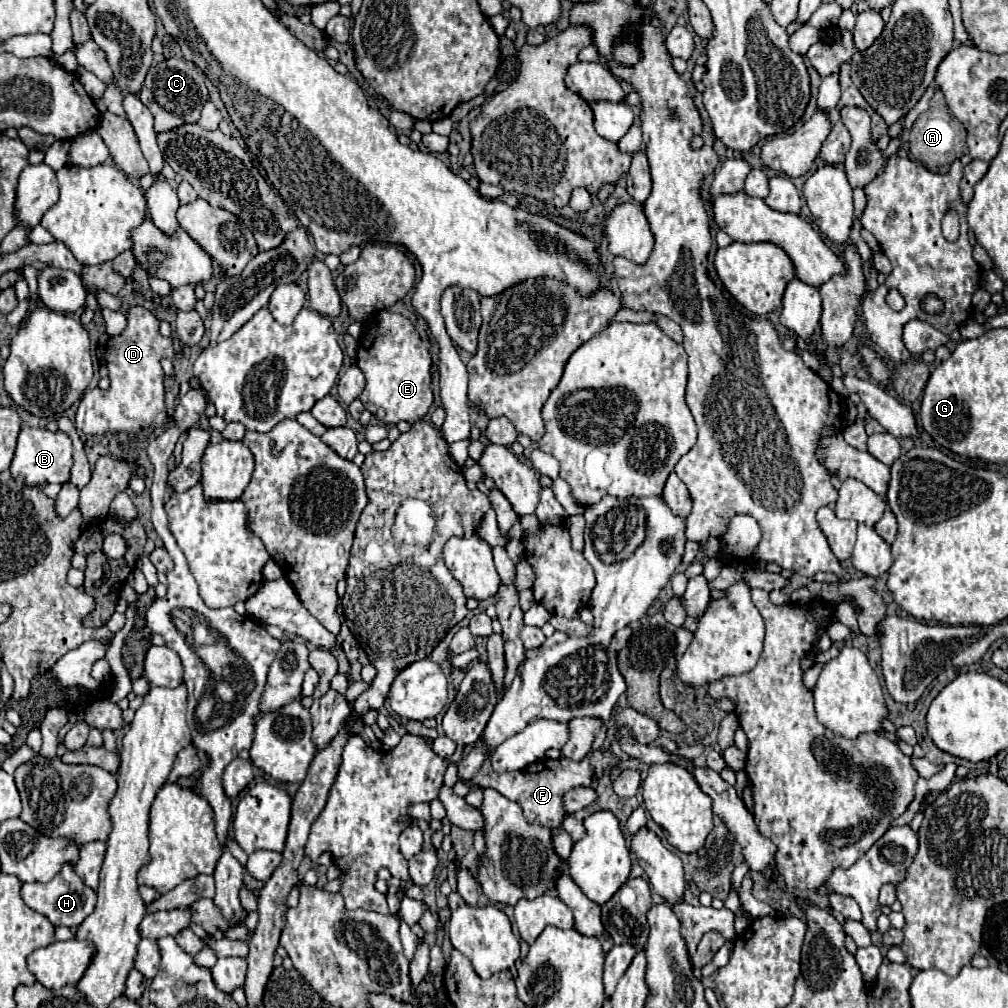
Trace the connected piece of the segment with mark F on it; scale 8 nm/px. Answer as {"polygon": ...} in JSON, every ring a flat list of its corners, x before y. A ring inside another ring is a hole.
{"polygon":[[596,750,594,754,588,754,582,762,572,762,568,758,550,760,542,758,540,762,534,762,532,766,512,772,512,774,496,774,488,760,484,760,480,772,476,774,474,782,482,788,494,788,500,794,504,794,508,800,514,800,524,810,524,816,530,824,546,826,546,828,558,828,564,820,564,794,576,786,590,786,594,772,596,778,602,778,606,768,612,768,618,764,618,758,606,750]]}

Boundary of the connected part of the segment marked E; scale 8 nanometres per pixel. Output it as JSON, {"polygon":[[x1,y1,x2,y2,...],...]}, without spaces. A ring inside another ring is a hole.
{"polygon":[[390,310,376,312,372,320,364,324,364,334,360,338,356,358,356,364,366,376,366,386,364,392,360,394,360,400,364,402,364,408,384,424,398,424,400,420,414,424,432,406,434,402,430,390,432,360,428,348,430,344,418,336,414,324,408,318,394,314]]}

